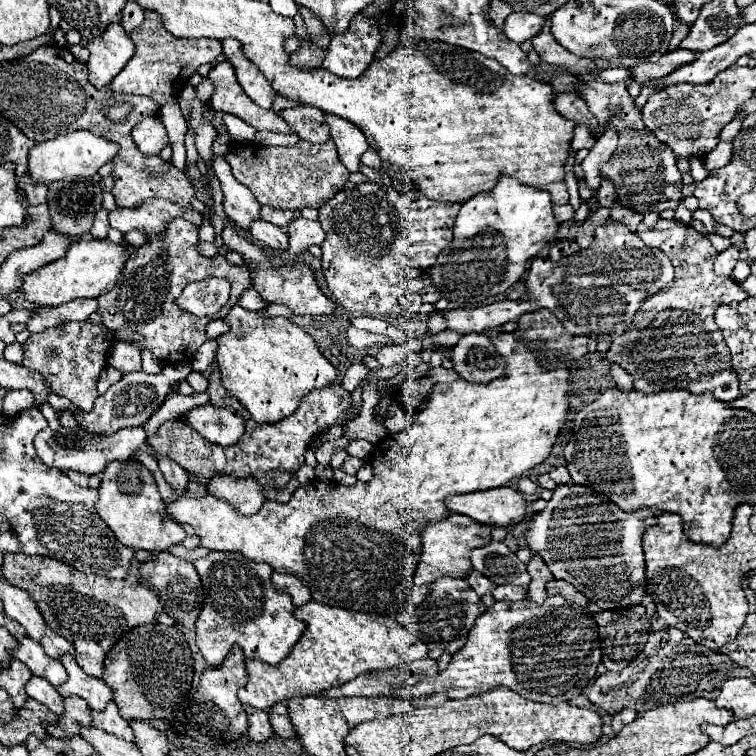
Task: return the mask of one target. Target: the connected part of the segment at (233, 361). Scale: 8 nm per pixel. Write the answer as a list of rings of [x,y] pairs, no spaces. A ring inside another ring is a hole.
[[[236,304],[224,320],[230,324],[230,330],[218,338],[218,350],[216,350],[216,362],[222,372],[222,386],[242,402],[242,406],[256,422],[260,424],[280,422],[290,414],[294,414],[302,396],[306,396],[308,392],[338,384],[340,376],[338,370],[320,354],[312,336],[306,334],[300,326],[292,324],[288,318],[264,320],[260,318],[258,312],[248,312],[240,304]]]

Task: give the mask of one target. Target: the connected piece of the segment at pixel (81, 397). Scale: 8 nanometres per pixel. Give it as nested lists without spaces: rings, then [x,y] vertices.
[[[90,320],[66,322],[52,330],[32,334],[22,344],[22,348],[24,348],[22,364],[30,370],[40,372],[54,394],[68,398],[76,408],[88,412],[88,410],[92,410],[94,400],[98,398],[96,382],[100,378],[102,368],[106,366],[106,354],[108,354],[108,348],[112,346],[112,342],[114,342],[114,332],[110,332],[106,326],[92,324]]]

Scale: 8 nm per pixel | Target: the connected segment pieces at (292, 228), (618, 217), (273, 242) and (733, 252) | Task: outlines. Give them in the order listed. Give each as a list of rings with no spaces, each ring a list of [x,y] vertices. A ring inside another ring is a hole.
[[[296,218],[288,224],[288,236],[290,236],[290,252],[300,254],[312,244],[322,244],[326,234],[320,228],[320,222],[312,222],[306,218]]]
[[[614,204],[614,206],[610,208],[610,216],[612,216],[612,220],[628,226],[628,230],[632,230],[632,232],[636,232],[638,224],[640,224],[642,218],[644,218],[642,214],[634,212],[634,210],[630,210],[630,208],[624,208],[624,206],[620,206],[620,204]]]
[[[256,220],[250,226],[250,234],[254,240],[258,240],[260,244],[272,248],[272,250],[286,250],[288,248],[288,236],[274,224],[264,222],[264,220]]]
[[[730,246],[728,250],[720,252],[720,254],[716,256],[716,262],[714,262],[716,274],[720,274],[720,276],[730,276],[738,260],[740,260],[740,252],[738,252],[736,246]]]

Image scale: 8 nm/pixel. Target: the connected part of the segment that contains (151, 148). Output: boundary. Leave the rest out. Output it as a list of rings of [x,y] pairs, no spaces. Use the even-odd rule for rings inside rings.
[[[158,116],[144,118],[132,128],[132,138],[138,146],[138,150],[146,156],[160,154],[160,150],[168,144],[168,134],[164,132],[164,124]]]

